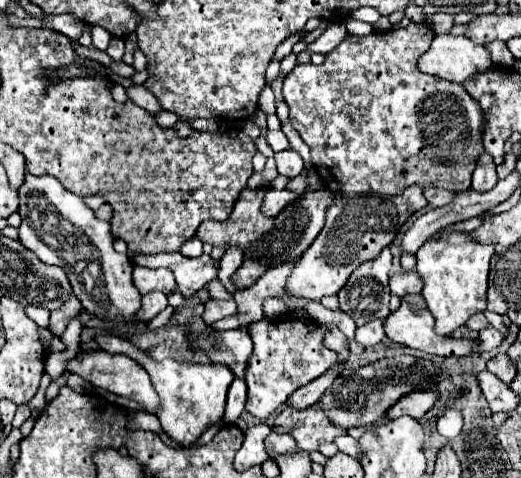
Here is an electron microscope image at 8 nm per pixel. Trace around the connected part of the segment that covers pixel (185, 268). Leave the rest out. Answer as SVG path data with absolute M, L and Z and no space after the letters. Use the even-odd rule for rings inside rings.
M158 253L158 255L136 255L132 259L136 265L144 267L168 267L174 271L176 283L182 293L190 295L202 289L206 283L214 281L220 271L220 261L214 261L210 255L202 257L182 257L182 253Z

